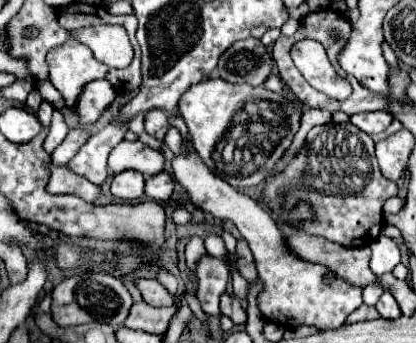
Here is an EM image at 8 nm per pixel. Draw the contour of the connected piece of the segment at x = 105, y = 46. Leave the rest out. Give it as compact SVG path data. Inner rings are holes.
M93 25L77 33L97 61L109 67L125 67L133 61L133 47L123 25Z

